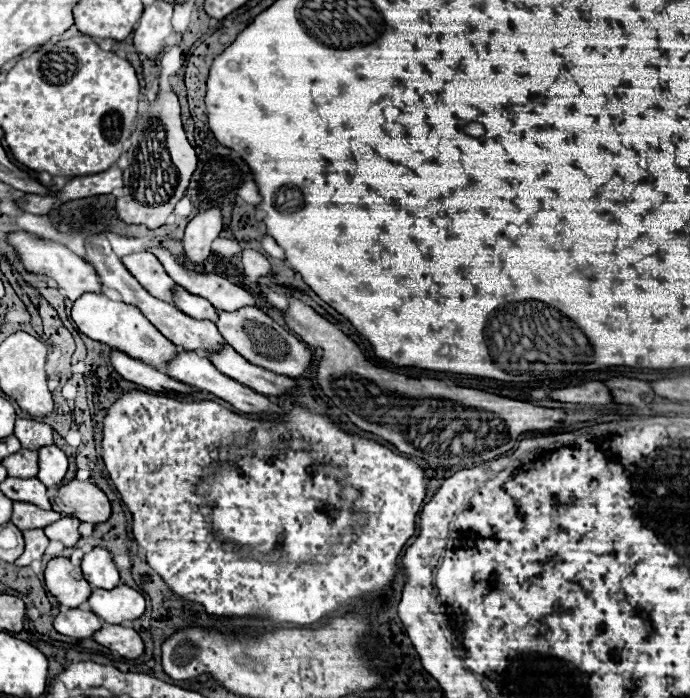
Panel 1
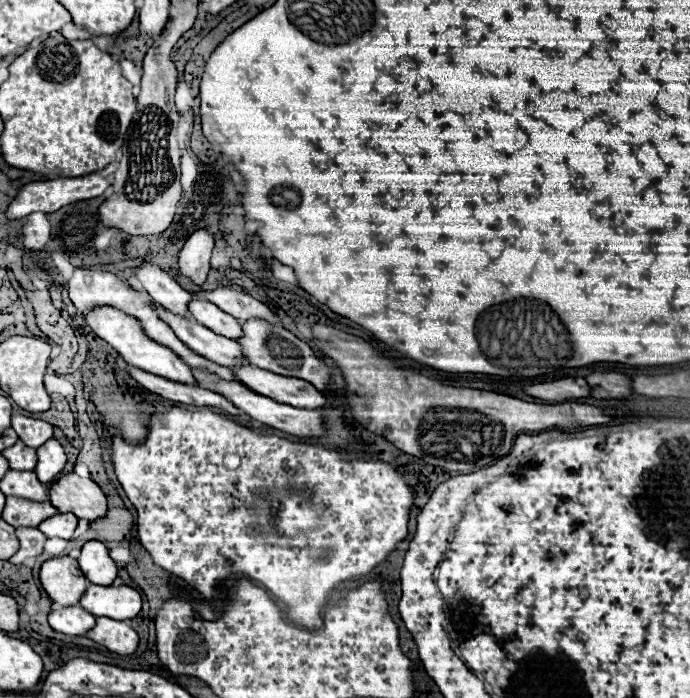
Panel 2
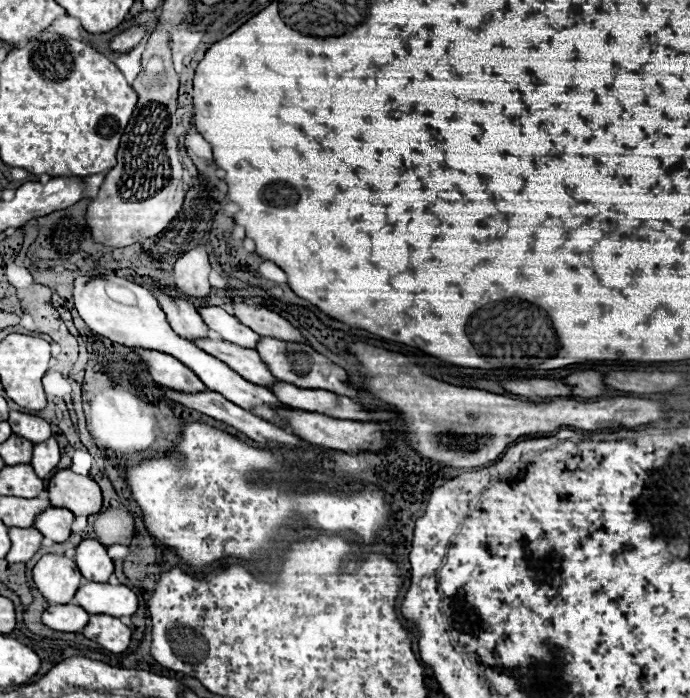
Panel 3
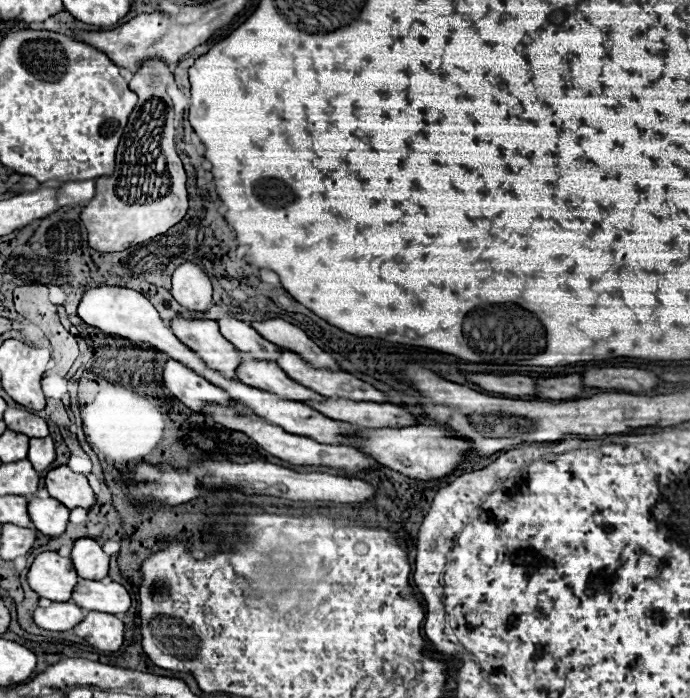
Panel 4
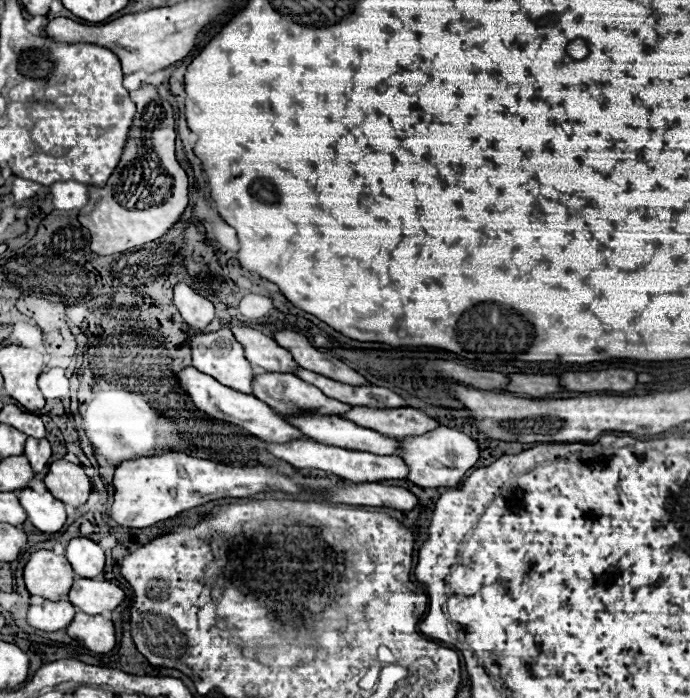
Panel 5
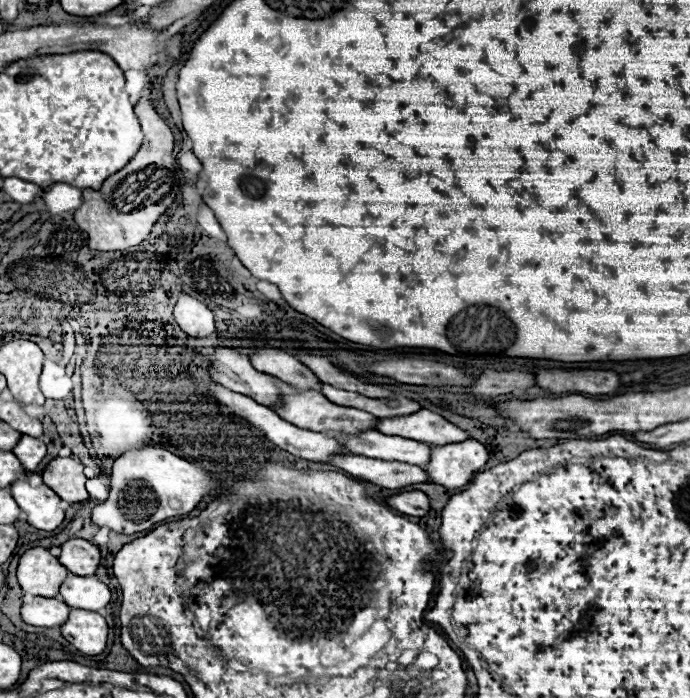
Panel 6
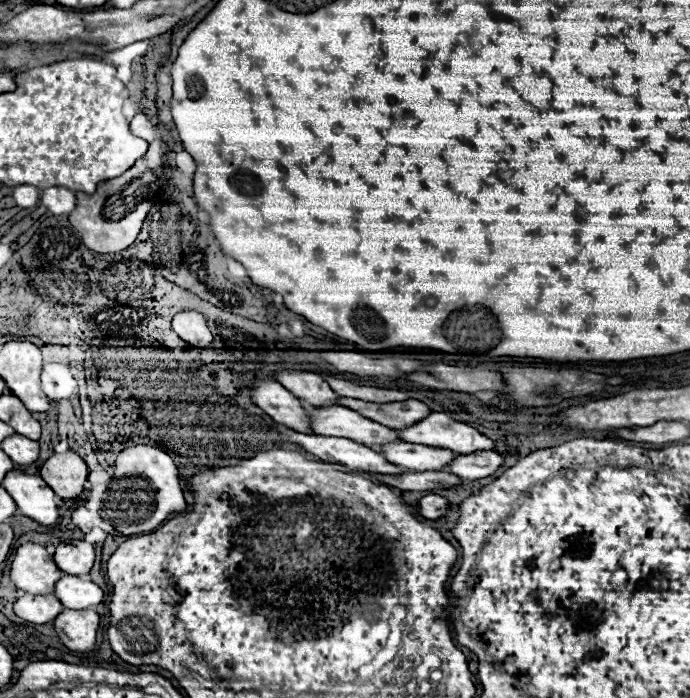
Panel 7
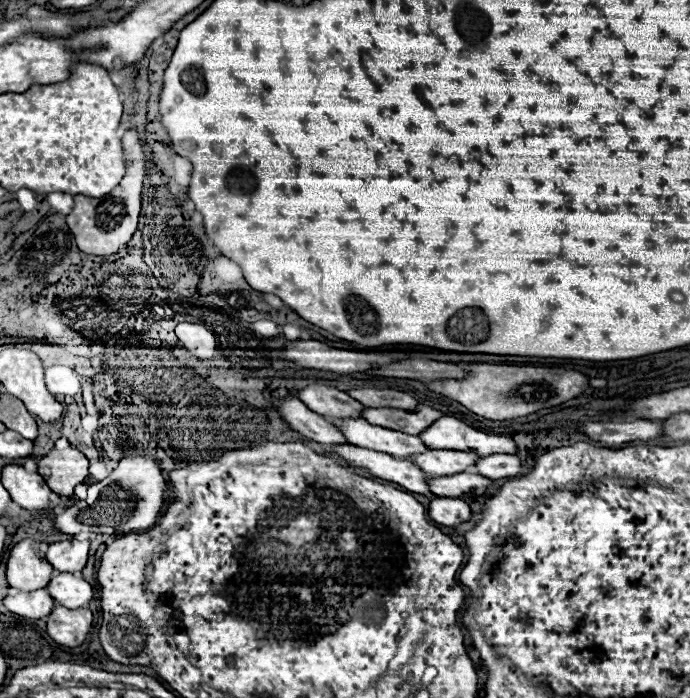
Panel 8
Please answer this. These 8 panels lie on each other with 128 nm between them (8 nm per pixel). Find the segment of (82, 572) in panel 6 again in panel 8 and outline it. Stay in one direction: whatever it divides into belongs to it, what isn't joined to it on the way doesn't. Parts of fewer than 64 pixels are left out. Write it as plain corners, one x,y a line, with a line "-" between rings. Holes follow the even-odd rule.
64,540
50,544
46,560
58,572
80,572
88,562
88,540

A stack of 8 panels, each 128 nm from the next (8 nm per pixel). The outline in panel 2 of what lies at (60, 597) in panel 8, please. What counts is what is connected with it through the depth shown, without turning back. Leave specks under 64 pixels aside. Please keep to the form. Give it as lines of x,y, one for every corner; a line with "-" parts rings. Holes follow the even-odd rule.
90,584
80,600
80,606
94,616
106,616
112,620
128,620
138,616
142,608
142,596
130,586
96,586

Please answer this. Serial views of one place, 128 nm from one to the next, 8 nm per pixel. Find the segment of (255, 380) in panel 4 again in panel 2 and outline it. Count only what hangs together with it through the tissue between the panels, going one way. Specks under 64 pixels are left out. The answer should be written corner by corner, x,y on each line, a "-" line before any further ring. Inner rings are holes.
154,306
154,310
160,316
160,320
164,320
176,332
176,336
188,348
192,348
192,352
196,352
220,366
232,366
232,364
246,362
246,356
240,352
238,342
234,342
226,336
220,336
220,334
208,330
206,326
192,322
190,318
176,316
162,306

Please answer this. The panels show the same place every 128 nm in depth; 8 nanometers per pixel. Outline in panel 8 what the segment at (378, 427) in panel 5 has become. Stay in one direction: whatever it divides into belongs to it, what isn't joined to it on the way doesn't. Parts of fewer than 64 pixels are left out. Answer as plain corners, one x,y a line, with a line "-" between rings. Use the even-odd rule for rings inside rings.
442,416
436,424
430,424
420,438
430,450
462,450
476,452
478,456
516,454
516,444
510,438
480,432
454,416

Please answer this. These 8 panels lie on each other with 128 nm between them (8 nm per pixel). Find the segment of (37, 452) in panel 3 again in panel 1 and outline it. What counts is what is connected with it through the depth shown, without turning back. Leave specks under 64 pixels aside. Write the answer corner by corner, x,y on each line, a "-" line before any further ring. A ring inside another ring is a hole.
54,444
46,446
46,448
40,448
38,454
40,454
40,460
38,460
38,464
40,464
38,480
42,484
46,484
48,488
60,484
64,474
66,474
66,470
68,470
66,454
60,448
56,448

